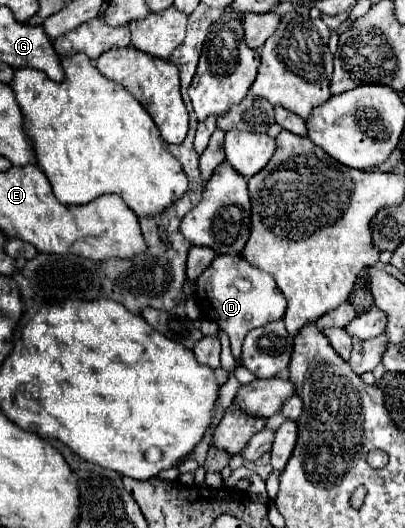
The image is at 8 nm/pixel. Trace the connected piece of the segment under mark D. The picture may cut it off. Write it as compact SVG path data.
M219 255L213 263L197 277L195 303L201 307L203 315L219 325L229 335L233 357L241 357L241 345L245 335L269 321L279 321L285 315L285 297L271 275L257 271L243 255Z

